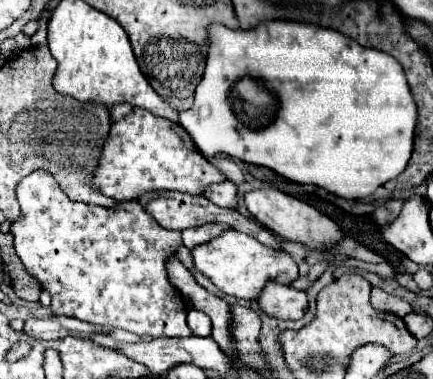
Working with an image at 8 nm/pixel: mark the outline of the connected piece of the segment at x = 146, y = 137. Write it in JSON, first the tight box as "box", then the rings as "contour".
{"box":[92,107,226,201],"contour":[[[134,107],[124,119],[112,123],[108,141],[104,143],[100,163],[92,173],[92,187],[100,189],[114,201],[138,199],[150,191],[180,191],[188,195],[202,195],[208,185],[226,181],[194,145],[190,135],[164,117],[152,115],[146,109]]]}

